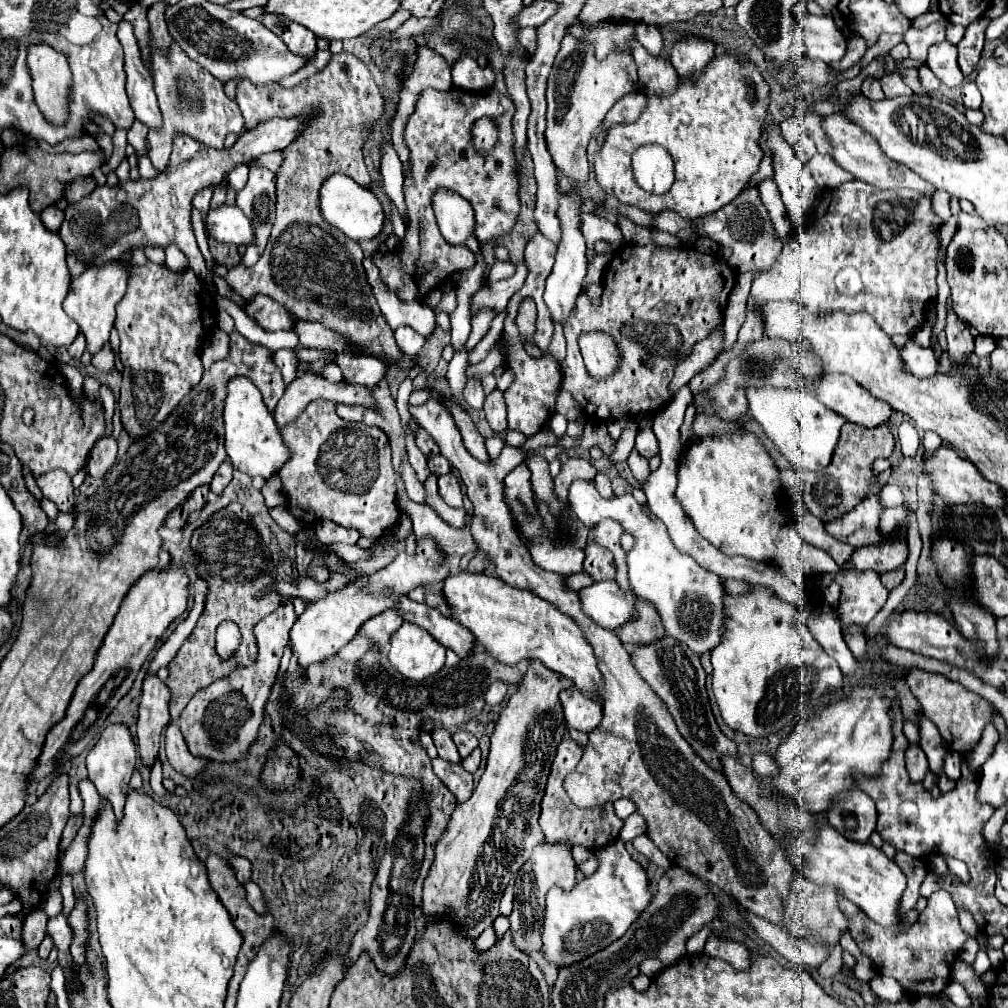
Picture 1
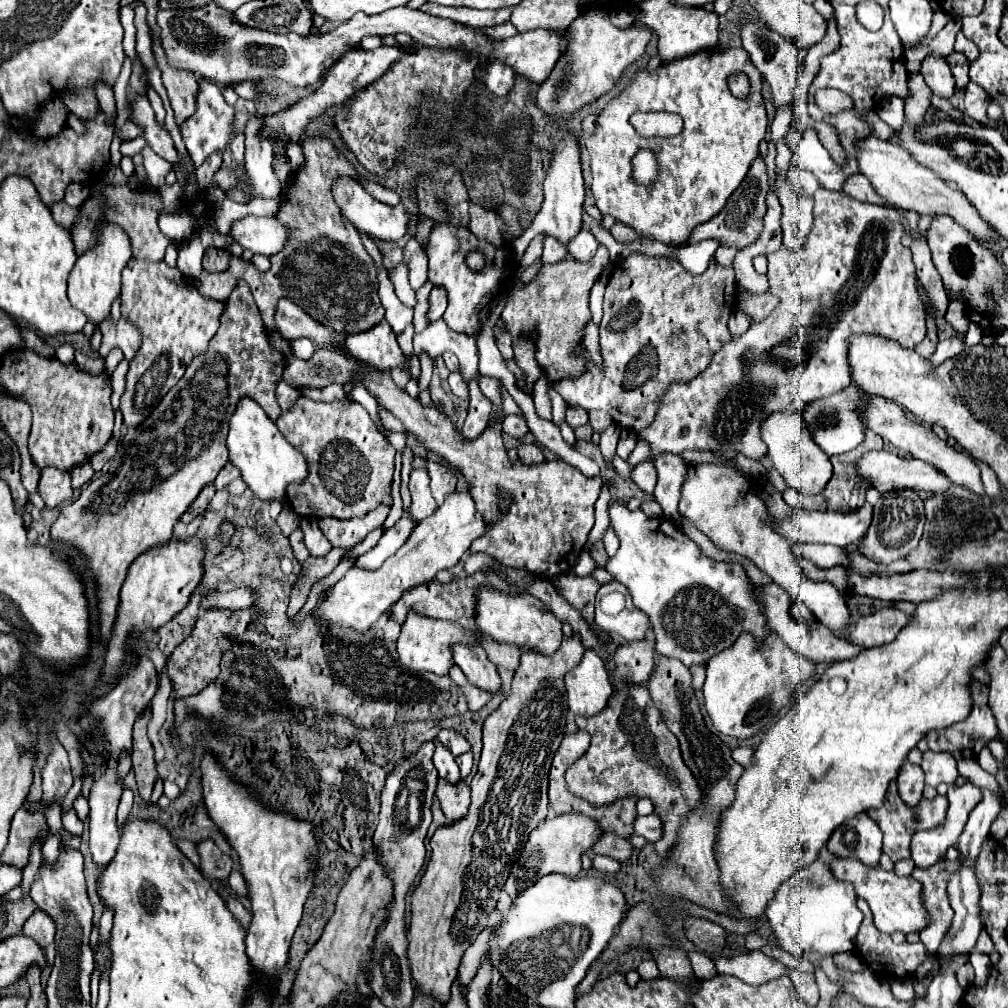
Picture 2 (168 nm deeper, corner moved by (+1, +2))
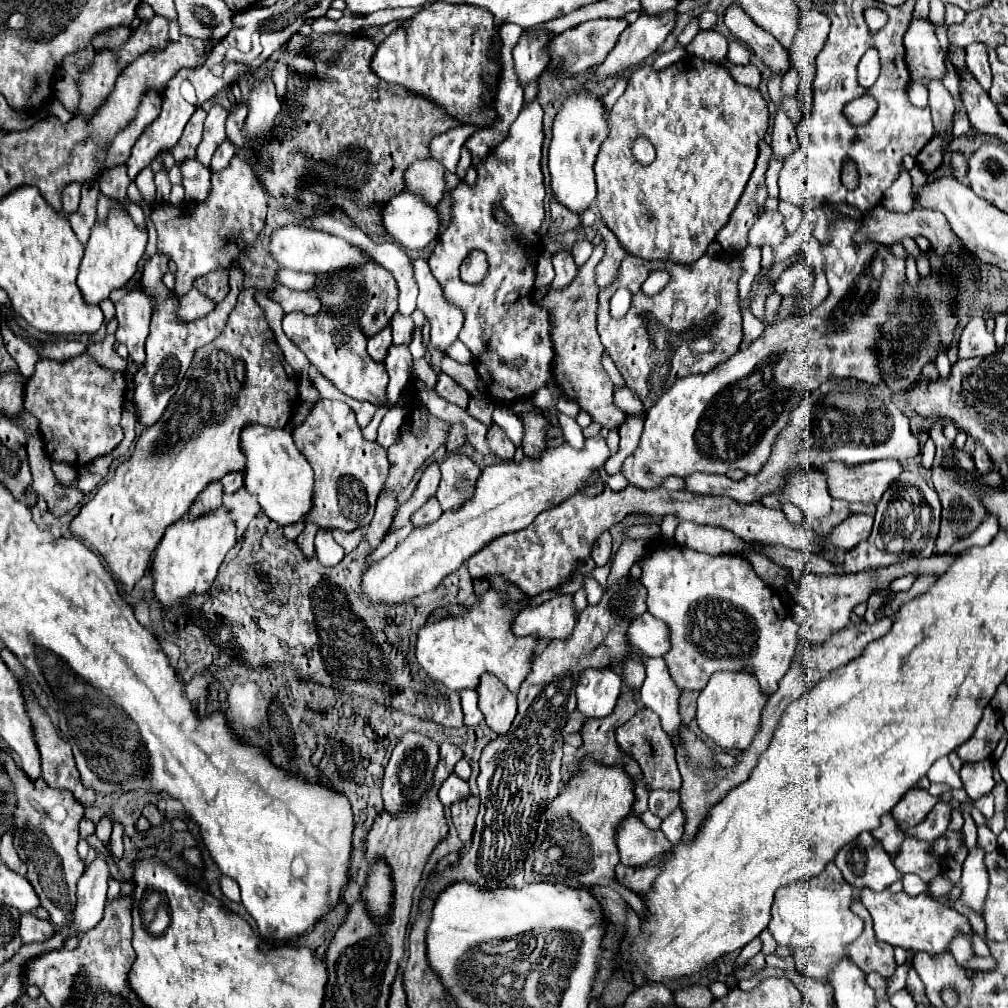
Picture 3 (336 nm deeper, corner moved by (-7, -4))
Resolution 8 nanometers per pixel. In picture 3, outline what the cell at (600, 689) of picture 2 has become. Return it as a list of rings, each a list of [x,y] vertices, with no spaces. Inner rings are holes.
[[[586,668],[580,674],[576,696],[578,712],[584,718],[604,718],[608,716],[621,694],[623,680],[608,668]]]

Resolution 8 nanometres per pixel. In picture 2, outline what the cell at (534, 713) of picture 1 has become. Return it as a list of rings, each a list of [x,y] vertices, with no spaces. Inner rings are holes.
[[[580,636],[564,638],[560,648],[552,656],[544,656],[540,652],[524,652],[520,658],[520,666],[512,680],[512,690],[500,704],[496,712],[492,712],[482,724],[482,756],[478,764],[478,772],[472,778],[472,804],[464,820],[458,820],[452,826],[442,826],[430,840],[432,856],[426,866],[426,872],[412,892],[410,902],[410,926],[408,926],[408,962],[412,972],[412,982],[416,992],[428,994],[440,1004],[450,1000],[450,988],[456,980],[458,964],[464,956],[464,950],[476,940],[482,928],[488,924],[488,914],[494,910],[500,890],[510,876],[514,860],[522,852],[524,844],[532,828],[548,814],[548,772],[552,758],[566,734],[568,720],[568,704],[566,704],[566,686],[564,674],[572,670],[584,654],[584,646]]]

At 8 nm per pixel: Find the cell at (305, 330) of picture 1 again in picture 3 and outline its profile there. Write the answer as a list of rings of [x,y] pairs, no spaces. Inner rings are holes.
[[[386,326],[382,332],[374,334],[368,340],[368,354],[376,360],[376,362],[384,362],[388,356],[388,348],[392,346],[392,330],[390,326]]]

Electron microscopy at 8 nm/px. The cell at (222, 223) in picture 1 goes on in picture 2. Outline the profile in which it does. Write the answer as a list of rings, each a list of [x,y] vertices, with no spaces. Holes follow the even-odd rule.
[[[246,216],[234,222],[230,234],[242,248],[252,250],[254,254],[274,256],[276,252],[284,250],[290,238],[290,228],[280,224],[276,218]]]

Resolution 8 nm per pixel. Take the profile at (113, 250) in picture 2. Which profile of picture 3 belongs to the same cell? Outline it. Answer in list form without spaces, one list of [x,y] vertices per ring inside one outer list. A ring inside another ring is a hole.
[[[120,208],[112,210],[106,224],[96,224],[92,228],[92,234],[80,264],[80,272],[78,272],[78,288],[82,292],[84,302],[88,302],[90,306],[98,306],[102,300],[110,298],[114,290],[124,288],[124,284],[136,272],[136,264],[146,250],[146,242],[148,242],[148,234],[140,230],[132,222],[130,214],[124,214],[124,210]]]

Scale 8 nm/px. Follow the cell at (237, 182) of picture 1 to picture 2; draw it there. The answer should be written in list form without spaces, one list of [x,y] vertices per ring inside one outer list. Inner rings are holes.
[[[234,134],[234,138],[230,140],[230,150],[234,154],[234,160],[238,166],[244,164],[244,136],[242,134]]]

